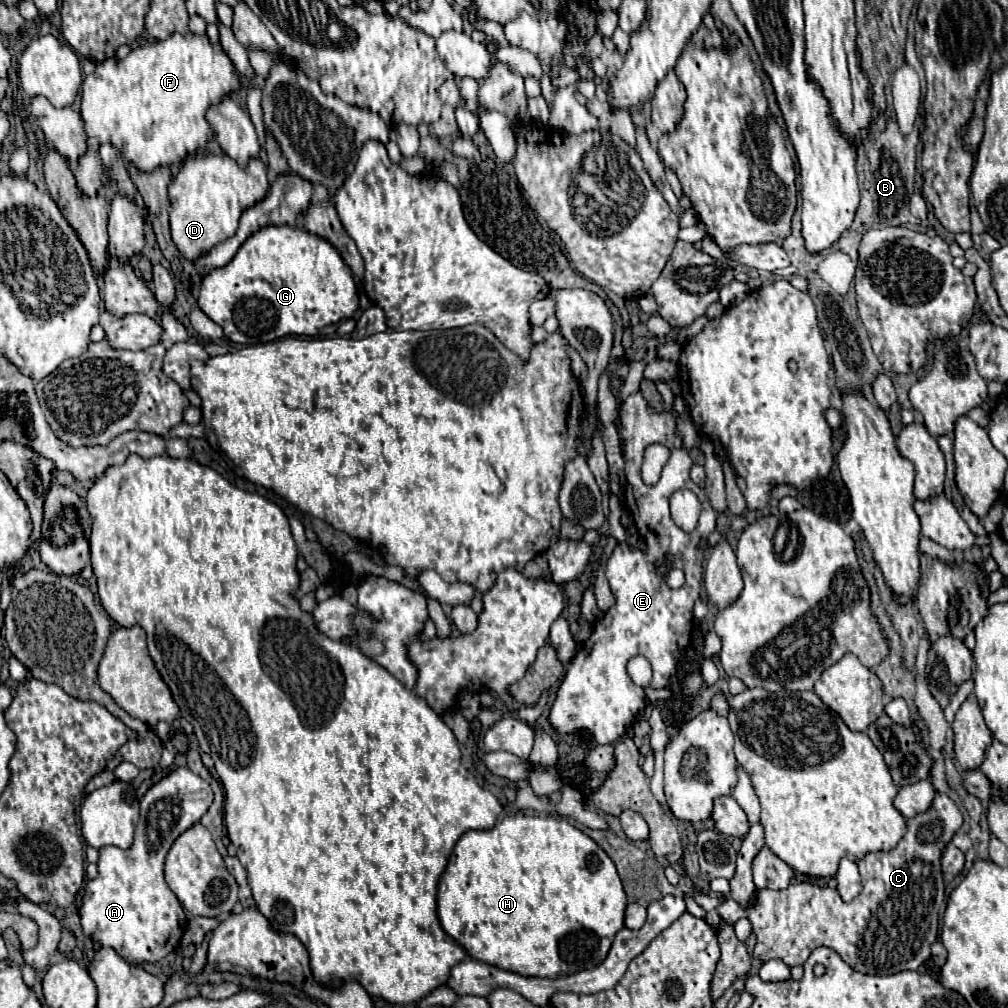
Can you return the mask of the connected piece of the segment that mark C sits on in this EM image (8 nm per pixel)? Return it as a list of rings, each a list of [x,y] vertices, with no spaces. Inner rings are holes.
[[[939,792],[927,812],[907,820],[907,834],[891,852],[871,852],[857,862],[863,890],[853,902],[843,902],[837,890],[797,882],[783,890],[759,890],[747,910],[727,898],[717,912],[727,924],[739,918],[751,920],[757,936],[753,954],[761,962],[777,958],[789,968],[803,966],[815,948],[827,946],[863,974],[917,970],[931,956],[931,942],[939,934],[937,900],[945,900],[941,854],[961,824],[963,814],[957,804]]]

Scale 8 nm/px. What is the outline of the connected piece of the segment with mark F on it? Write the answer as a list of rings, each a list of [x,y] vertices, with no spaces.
[[[187,32],[187,36],[183,36],[183,34],[173,34],[171,38],[167,38],[167,40],[163,40],[163,42],[153,42],[153,44],[139,46],[139,48],[135,48],[125,60],[107,58],[105,62],[99,62],[99,64],[97,64],[97,70],[95,70],[93,74],[85,76],[85,80],[83,80],[81,116],[83,116],[83,122],[85,122],[85,132],[87,132],[87,136],[89,136],[89,150],[87,150],[87,154],[85,154],[83,158],[79,158],[77,168],[73,170],[73,174],[75,174],[75,178],[77,178],[77,186],[79,186],[87,196],[93,196],[93,194],[97,194],[97,192],[101,190],[103,182],[107,180],[103,162],[101,162],[101,158],[99,158],[99,144],[103,144],[103,142],[111,142],[113,146],[117,146],[117,150],[121,152],[121,156],[123,156],[127,162],[135,162],[135,166],[139,166],[139,170],[143,170],[143,172],[153,172],[157,166],[181,164],[181,162],[187,158],[187,154],[189,154],[189,148],[191,148],[191,156],[193,156],[195,152],[203,150],[203,148],[207,146],[207,142],[215,136],[211,124],[209,124],[207,118],[205,118],[205,112],[207,112],[211,106],[219,104],[219,100],[223,100],[225,96],[229,96],[229,92],[239,92],[239,88],[241,88],[239,76],[237,76],[237,72],[235,72],[235,68],[233,68],[233,64],[231,64],[231,60],[229,60],[229,56],[225,54],[221,42],[211,42],[207,36],[197,36],[197,34],[191,34],[191,32]]]

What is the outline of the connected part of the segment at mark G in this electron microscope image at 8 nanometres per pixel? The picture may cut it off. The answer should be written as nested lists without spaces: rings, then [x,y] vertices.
[[[267,226],[251,234],[229,264],[213,268],[203,276],[197,304],[223,328],[231,342],[253,346],[267,344],[283,336],[329,336],[341,320],[349,320],[353,316],[359,308],[359,298],[349,268],[327,240],[291,226]]]

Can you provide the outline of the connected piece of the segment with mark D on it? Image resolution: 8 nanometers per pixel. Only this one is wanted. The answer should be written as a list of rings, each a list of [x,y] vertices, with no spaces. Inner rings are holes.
[[[199,156],[187,158],[169,184],[169,218],[171,218],[171,238],[189,262],[195,262],[199,256],[207,254],[215,244],[231,238],[237,230],[241,212],[251,208],[255,202],[263,200],[269,190],[267,166],[255,158],[247,168],[239,168],[229,156]],[[221,184],[223,184],[223,202],[221,202]]]

